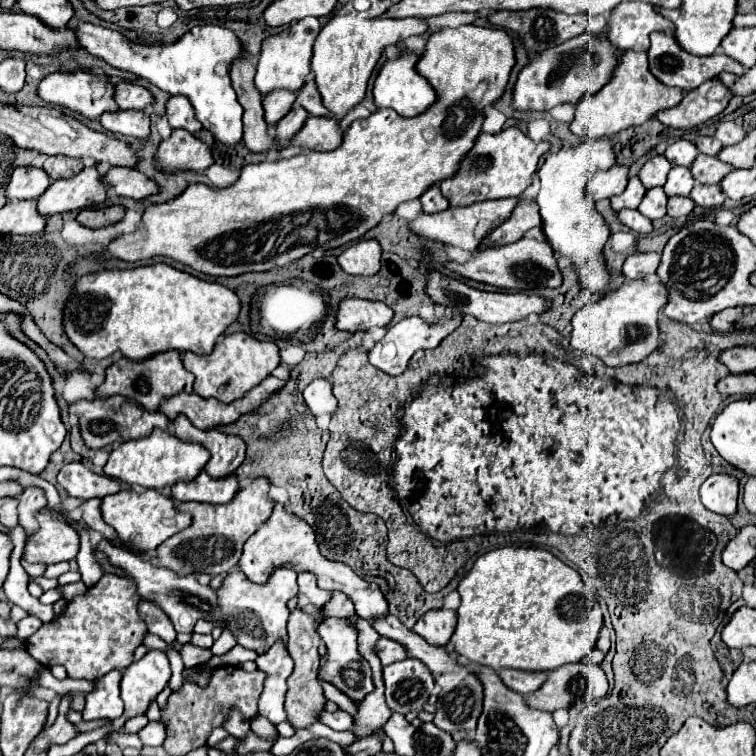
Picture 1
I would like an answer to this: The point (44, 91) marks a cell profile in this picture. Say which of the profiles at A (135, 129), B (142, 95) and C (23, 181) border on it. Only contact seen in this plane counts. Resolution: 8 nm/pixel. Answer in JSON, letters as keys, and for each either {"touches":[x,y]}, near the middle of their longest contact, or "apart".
{"A":{"touches":[108,111]},"B":{"touches":[114,97]},"C":"apart"}

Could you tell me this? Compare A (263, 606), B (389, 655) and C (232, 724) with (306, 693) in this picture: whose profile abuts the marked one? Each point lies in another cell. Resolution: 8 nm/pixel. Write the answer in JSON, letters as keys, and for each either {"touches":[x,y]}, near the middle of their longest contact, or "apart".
{"A":{"touches":[286,627]},"B":"apart","C":"apart"}

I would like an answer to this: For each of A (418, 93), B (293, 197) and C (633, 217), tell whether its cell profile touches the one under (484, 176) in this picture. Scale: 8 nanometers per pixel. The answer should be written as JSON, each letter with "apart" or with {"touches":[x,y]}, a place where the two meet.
{"A":"apart","B":{"touches":[460,161]},"C":"apart"}

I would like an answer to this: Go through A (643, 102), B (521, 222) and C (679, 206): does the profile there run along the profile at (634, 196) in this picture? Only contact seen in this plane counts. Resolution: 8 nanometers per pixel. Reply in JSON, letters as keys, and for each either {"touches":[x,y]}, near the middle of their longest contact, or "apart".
{"A":"apart","B":"apart","C":"apart"}

